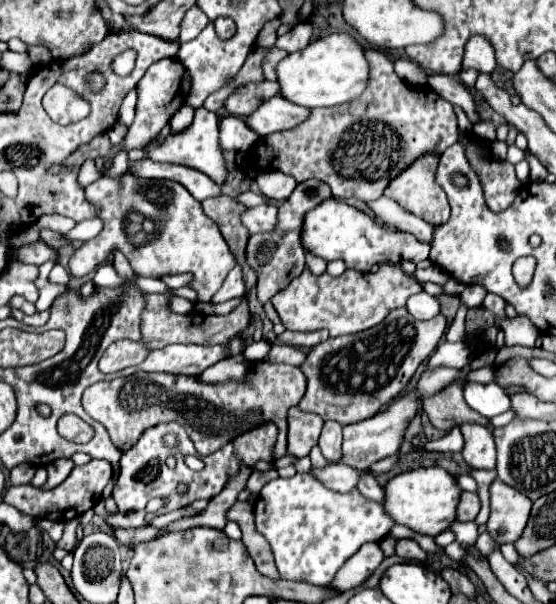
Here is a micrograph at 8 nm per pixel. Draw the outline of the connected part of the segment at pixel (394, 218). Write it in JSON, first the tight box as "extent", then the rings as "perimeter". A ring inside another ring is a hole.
{"extent":[366,196,434,242],"perimeter":[[[382,196],[382,198],[372,200],[372,202],[366,202],[366,204],[384,222],[384,226],[394,228],[394,230],[400,230],[400,232],[410,232],[418,240],[426,240],[426,242],[432,240],[434,226],[432,224],[426,224],[422,218],[418,218],[412,212],[404,210],[396,200]]]}

